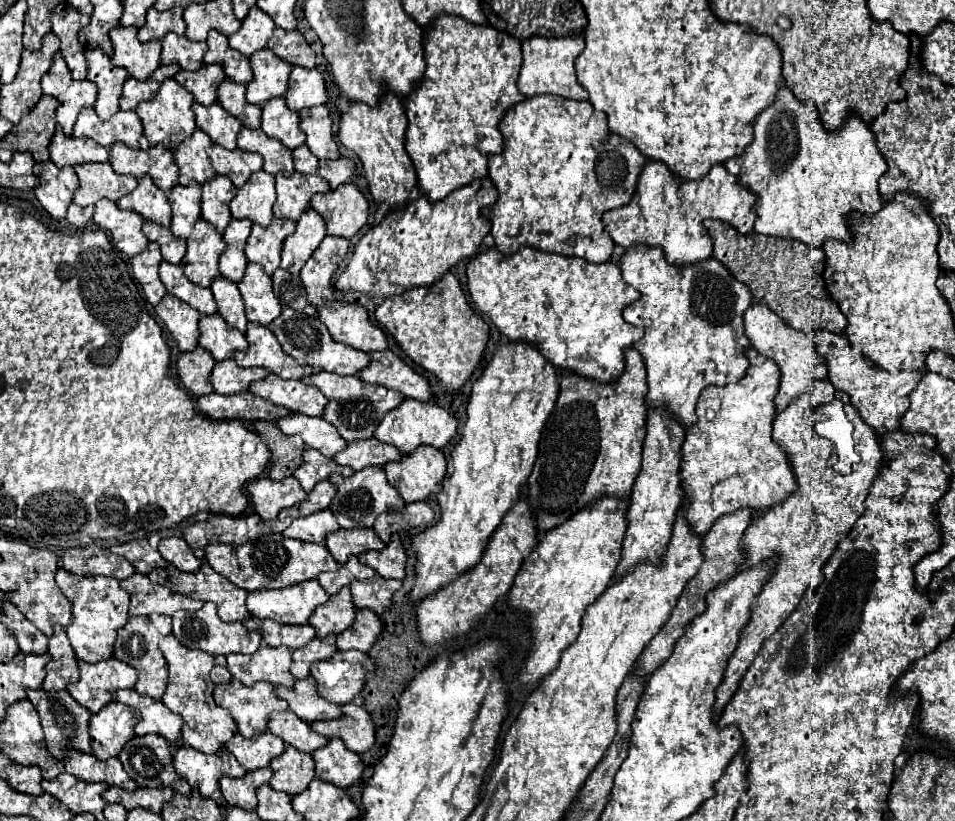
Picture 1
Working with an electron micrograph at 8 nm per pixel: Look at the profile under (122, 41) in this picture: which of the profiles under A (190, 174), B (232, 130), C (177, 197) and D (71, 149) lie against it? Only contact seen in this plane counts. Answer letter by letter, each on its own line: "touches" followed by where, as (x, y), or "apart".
A: apart
B: apart
C: apart
D: apart

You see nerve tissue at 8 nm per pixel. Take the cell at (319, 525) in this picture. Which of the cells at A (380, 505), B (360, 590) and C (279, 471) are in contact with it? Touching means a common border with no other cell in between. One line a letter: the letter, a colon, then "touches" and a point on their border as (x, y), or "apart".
A: touches (334, 517)
B: apart
C: apart

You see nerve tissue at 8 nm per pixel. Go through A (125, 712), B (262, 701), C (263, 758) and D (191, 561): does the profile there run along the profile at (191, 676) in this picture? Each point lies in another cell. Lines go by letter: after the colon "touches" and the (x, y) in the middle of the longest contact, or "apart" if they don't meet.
A: apart
B: touches (224, 708)
C: touches (230, 738)
D: apart

